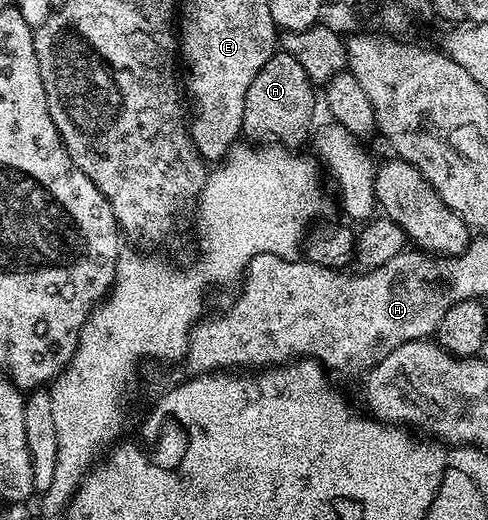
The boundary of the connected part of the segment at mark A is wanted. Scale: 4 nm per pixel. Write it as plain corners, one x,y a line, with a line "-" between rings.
275,50
274,55
264,61
264,69
252,77
252,85
248,85
242,135
250,141
277,141
283,147
301,148
298,146
305,139
307,142
315,122
314,90
315,84
300,62
286,51

